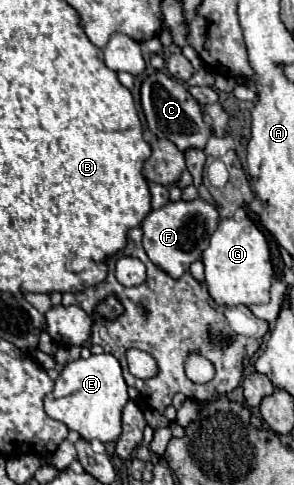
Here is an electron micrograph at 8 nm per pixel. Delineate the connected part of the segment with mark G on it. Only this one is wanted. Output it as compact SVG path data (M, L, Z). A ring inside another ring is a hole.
M222 218L218 222L216 232L210 238L210 246L202 254L202 262L206 268L206 284L210 296L218 304L228 306L252 306L252 304L266 304L268 290L270 290L272 276L272 262L270 262L270 248L266 242L266 236L258 226L250 220L234 220L234 218Z

